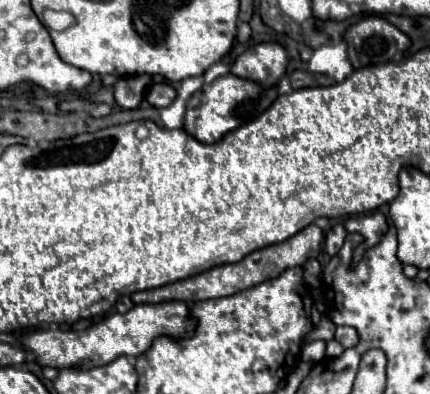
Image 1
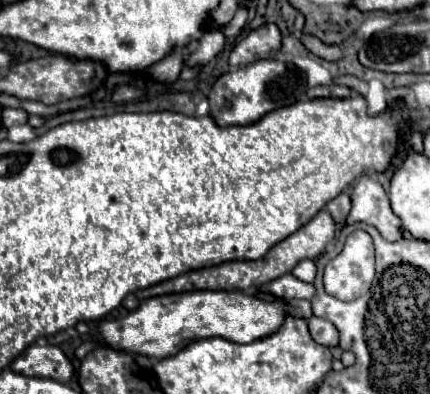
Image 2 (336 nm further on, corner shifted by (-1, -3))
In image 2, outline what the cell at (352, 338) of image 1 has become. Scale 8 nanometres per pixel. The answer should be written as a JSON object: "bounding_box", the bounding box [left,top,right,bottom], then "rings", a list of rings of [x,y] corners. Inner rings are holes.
{"bounding_box":[309,316,339,346],"rings":[[[311,316],[309,318],[309,332],[311,332],[313,340],[317,340],[323,346],[339,346],[339,330],[329,320]]]}

